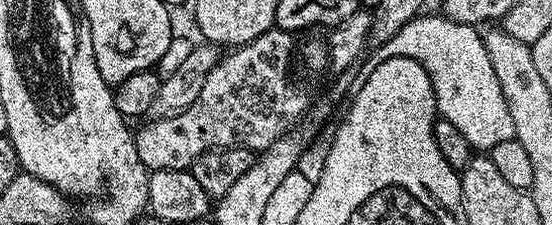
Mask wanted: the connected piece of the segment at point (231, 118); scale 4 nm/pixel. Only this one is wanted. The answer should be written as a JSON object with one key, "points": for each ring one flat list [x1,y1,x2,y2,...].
{"points":[[272,27,257,40,232,48,228,57,220,56,201,95,189,107,163,115,160,121,148,120,148,125,135,133,143,166,148,171,190,170,202,153,236,147,262,151,296,128,308,112,309,102,306,91,291,82,291,52,297,49,297,41,291,37,288,30]]}

